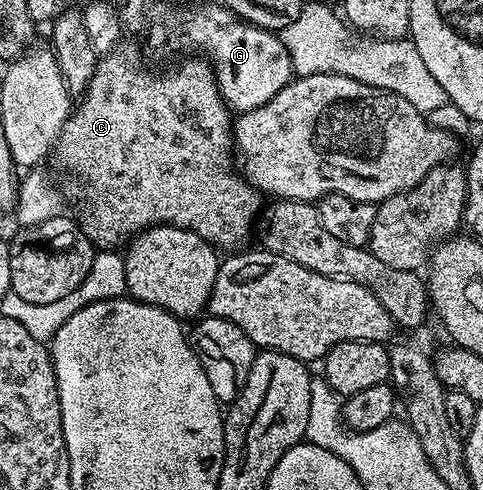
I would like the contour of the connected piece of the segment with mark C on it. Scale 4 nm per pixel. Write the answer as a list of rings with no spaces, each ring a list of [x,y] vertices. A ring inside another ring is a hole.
[[[117,45],[97,62],[94,69],[94,77],[90,77],[90,85],[85,89],[82,98],[75,104],[74,110],[65,120],[60,130],[60,136],[56,138],[54,159],[60,162],[64,171],[72,174],[72,179],[77,183],[76,187],[76,215],[79,230],[84,236],[100,249],[116,249],[127,244],[129,240],[147,231],[149,227],[167,225],[181,227],[187,231],[198,233],[207,242],[217,249],[240,249],[245,246],[248,234],[253,234],[254,224],[262,211],[261,192],[252,186],[243,174],[238,173],[234,166],[234,115],[224,98],[220,96],[220,90],[216,84],[216,72],[212,70],[211,63],[200,57],[188,57],[185,63],[177,65],[173,71],[164,71],[161,75],[155,75],[147,71],[140,64],[136,51],[132,47]]]

